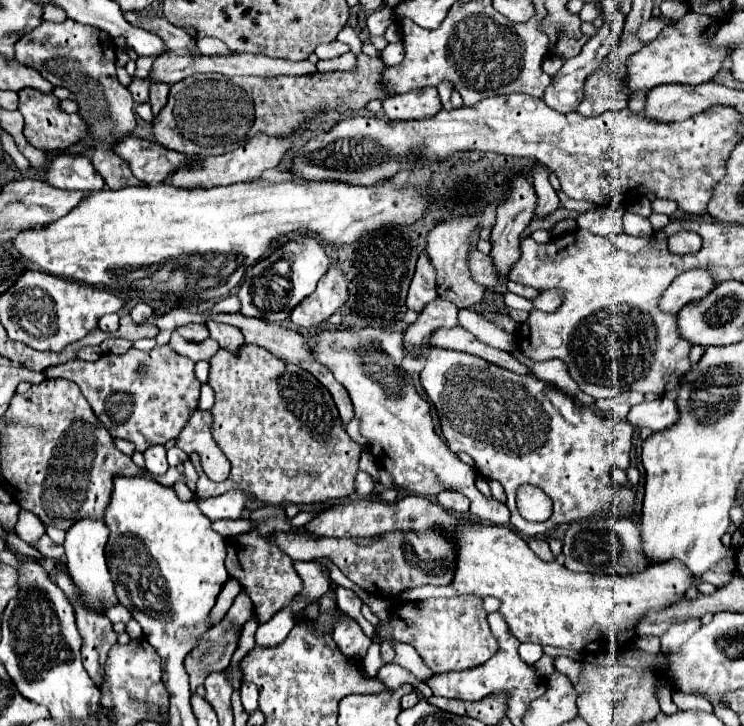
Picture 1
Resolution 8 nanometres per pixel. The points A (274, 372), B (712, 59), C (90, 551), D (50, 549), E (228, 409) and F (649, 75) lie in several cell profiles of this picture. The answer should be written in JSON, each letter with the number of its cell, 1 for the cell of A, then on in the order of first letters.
{"A":1,"B":2,"C":3,"D":4,"E":1,"F":2}

